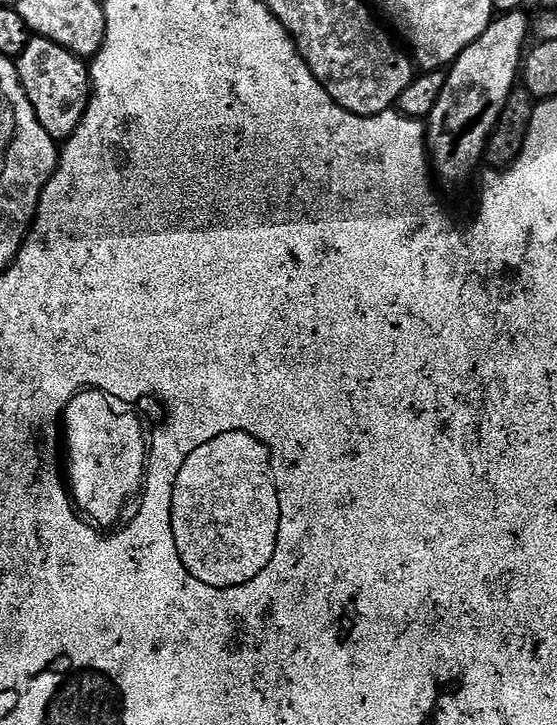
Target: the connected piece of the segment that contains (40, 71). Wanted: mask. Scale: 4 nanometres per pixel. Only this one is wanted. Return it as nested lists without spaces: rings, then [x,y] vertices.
[[[29,39],[26,50],[16,60],[20,71],[20,85],[26,90],[34,106],[38,122],[51,134],[52,139],[63,142],[78,130],[88,109],[90,95],[90,68],[81,57],[58,46],[53,40]]]

